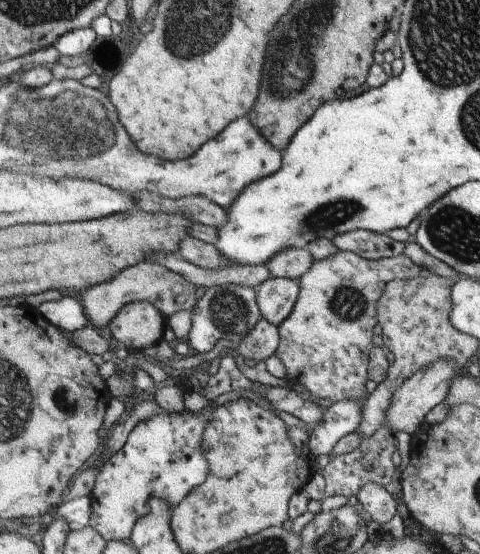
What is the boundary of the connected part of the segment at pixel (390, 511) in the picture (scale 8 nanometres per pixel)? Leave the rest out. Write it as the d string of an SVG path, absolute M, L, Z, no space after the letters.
M368 483L356 497L358 508L368 512L380 525L390 522L398 512L394 495L380 483Z

